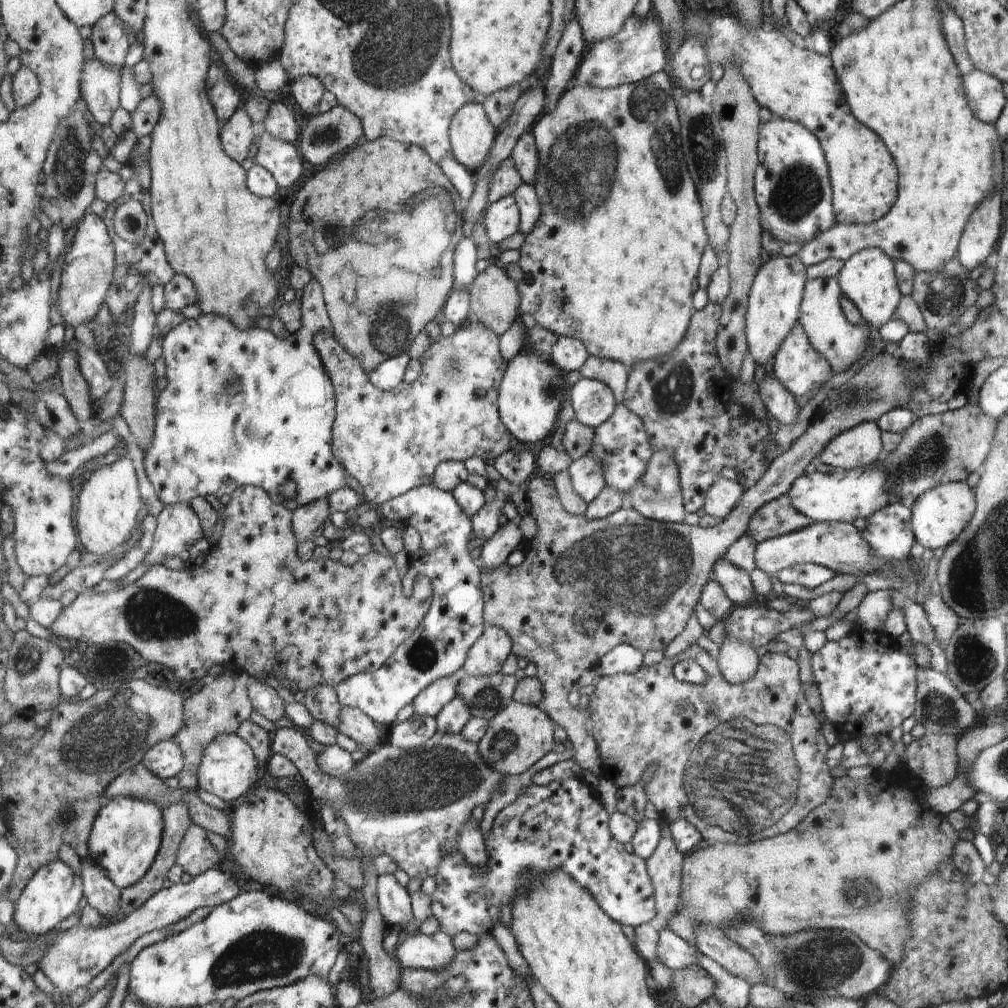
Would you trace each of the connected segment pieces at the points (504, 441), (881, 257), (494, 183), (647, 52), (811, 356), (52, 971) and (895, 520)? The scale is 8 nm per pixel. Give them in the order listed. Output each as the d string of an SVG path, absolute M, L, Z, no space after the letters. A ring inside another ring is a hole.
M465 319L452 336L441 337L418 358L422 362L422 374L416 382L406 384L403 381L392 390L381 391L373 385L371 376L361 366L361 360L346 351L333 332L322 330L317 334L316 348L325 370L333 379L336 391L334 454L347 472L358 480L366 502L377 507L408 493L410 489L432 483L432 476L441 462L466 462L469 458L478 457L486 464L491 464L501 454L509 450L516 451L518 439L514 438L501 421L501 416L498 416L498 386L501 386L502 374L508 368L508 362L500 356L500 352L496 352L498 337L482 322ZM478 389L486 391L483 398L476 397Z
M869 248L858 251L848 261L844 261L844 266L838 273L842 294L848 297L858 308L860 316L866 320L870 326L880 328L886 324L900 302L900 292L896 284L895 261L880 248Z
M511 157L500 162L488 182L488 205L516 193L522 181L521 173Z
M651 9L645 17L637 14L630 17L620 33L594 42L588 51L583 53L572 85L588 84L594 88L609 89L626 83L636 84L652 77L653 74L660 73L667 64L668 49L664 32L656 12Z
M799 321L794 334L786 338L786 346L778 350L778 358L774 358L772 375L797 399L822 386L831 377L831 371L829 360L818 354Z
M218 868L207 870L204 874L193 877L189 883L174 883L171 887L162 889L140 910L136 910L120 922L107 922L98 928L80 925L78 928L60 930L58 942L48 950L48 954L42 958L38 966L61 993L70 997L70 994L90 986L104 970L108 970L116 962L118 956L126 954L142 936L178 924L200 908L216 909L234 900L238 892L238 882L230 872Z
M896 503L878 510L872 518L866 521L866 528L861 532L866 542L882 558L884 562L902 562L911 557L911 549L916 544L912 527L912 511L907 503Z

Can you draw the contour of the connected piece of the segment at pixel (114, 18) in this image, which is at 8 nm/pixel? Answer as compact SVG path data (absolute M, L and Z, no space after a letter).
M114 10L93 27L90 39L94 44L96 57L102 62L110 66L125 68L126 58L132 48L126 26L127 24L124 24Z

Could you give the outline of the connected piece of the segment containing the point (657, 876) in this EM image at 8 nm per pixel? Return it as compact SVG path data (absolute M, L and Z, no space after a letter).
M662 820L660 824L660 841L645 861L649 863L650 878L653 879L657 897L658 914L649 923L656 930L669 928L670 918L678 911L681 902L681 874L685 864L685 854L678 850L671 828Z

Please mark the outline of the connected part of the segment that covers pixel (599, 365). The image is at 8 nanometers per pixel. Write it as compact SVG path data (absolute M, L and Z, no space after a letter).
M589 356L580 368L580 374L584 378L606 383L612 390L616 403L623 403L628 372L628 368L622 362L596 356Z

